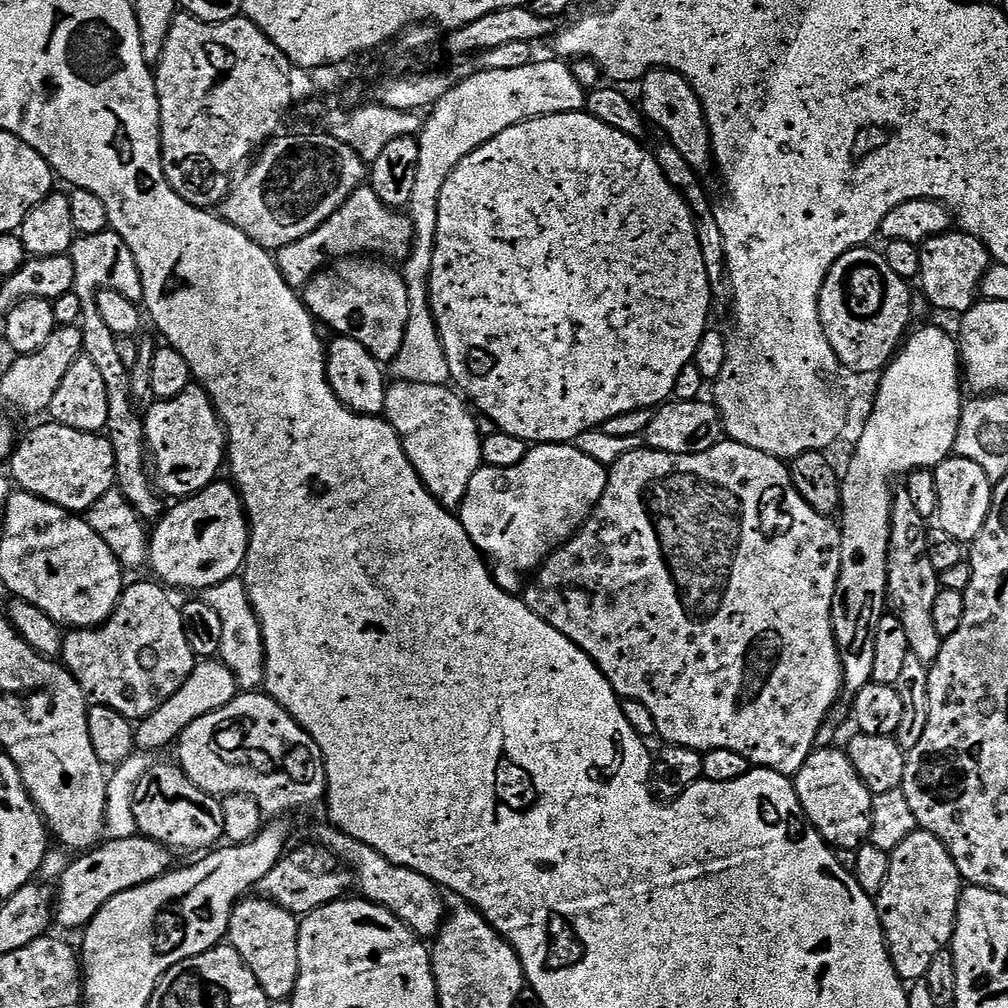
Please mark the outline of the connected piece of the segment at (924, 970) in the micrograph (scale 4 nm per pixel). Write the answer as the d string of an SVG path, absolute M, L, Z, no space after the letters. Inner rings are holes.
M917 830L891 852L890 870L880 893L874 897L876 913L892 965L900 979L915 982L927 977L934 958L951 945L956 911L962 891L960 871L937 836Z

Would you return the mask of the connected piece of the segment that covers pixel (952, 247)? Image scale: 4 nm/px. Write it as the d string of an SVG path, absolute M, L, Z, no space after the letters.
M949 230L931 236L919 245L920 282L927 298L944 312L969 312L978 303L980 283L990 265L988 248L977 236L963 230Z

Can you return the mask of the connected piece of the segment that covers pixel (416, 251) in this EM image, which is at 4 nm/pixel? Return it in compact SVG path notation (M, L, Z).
M412 194L410 215L416 231L412 242L412 253L402 264L402 275L409 290L410 318L406 322L406 338L402 348L390 363L390 372L396 380L422 382L423 384L448 384L448 349L445 348L436 325L436 315L432 313L430 281L432 279L432 251L436 245L438 226L438 198L428 194Z

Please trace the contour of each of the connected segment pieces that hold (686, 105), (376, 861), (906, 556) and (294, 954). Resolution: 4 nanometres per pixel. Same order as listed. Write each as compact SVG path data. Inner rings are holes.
M653 68L639 85L644 108L653 122L665 132L667 143L672 144L695 170L703 170L714 160L712 150L712 129L708 126L708 116L704 113L704 103L681 72L670 68Z
M336 834L332 844L330 843L330 848L331 851L341 857L347 858L349 856L352 859L353 865L351 864L351 867L355 872L354 880L358 888L360 884L359 895L363 899L373 900L374 903L391 910L421 938L432 938L439 933L446 915L446 904L444 908L445 893L433 880L409 868L391 864L385 856L378 854L378 850L360 844L357 840L353 840L351 836Z
M906 488L897 489L893 493L891 508L891 534L888 543L888 598L891 611L902 622L902 630L906 630L908 651L918 656L920 662L930 666L938 658L942 637L934 626L934 598L938 598L941 582L936 567L928 557L927 519L916 509Z
M244 898L232 910L228 923L227 939L230 947L250 966L258 986L267 994L269 1001L288 1000L298 982L298 934L300 926L297 917L280 908L273 900L267 898Z

